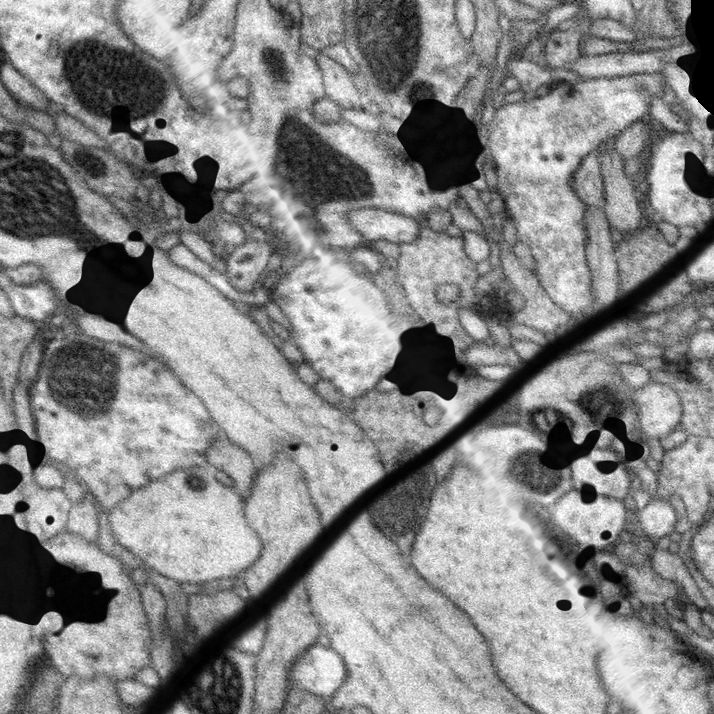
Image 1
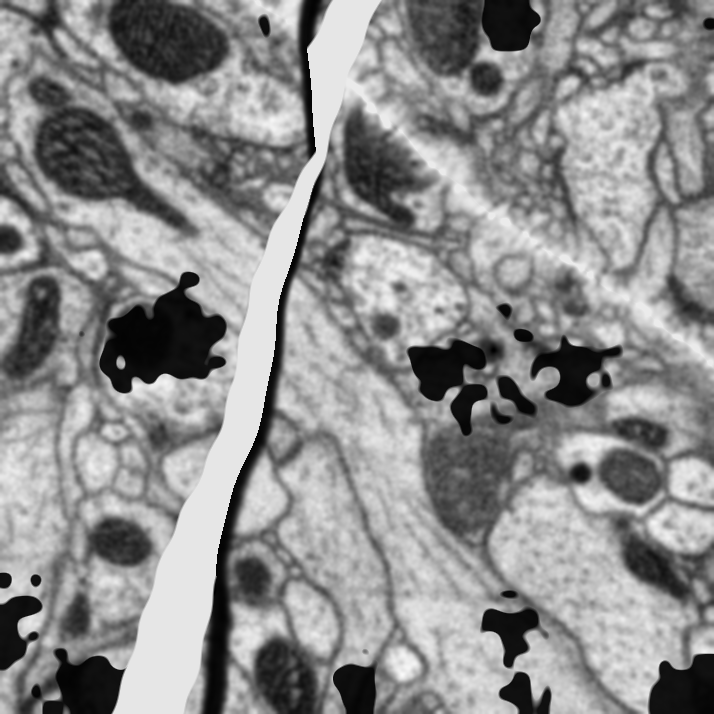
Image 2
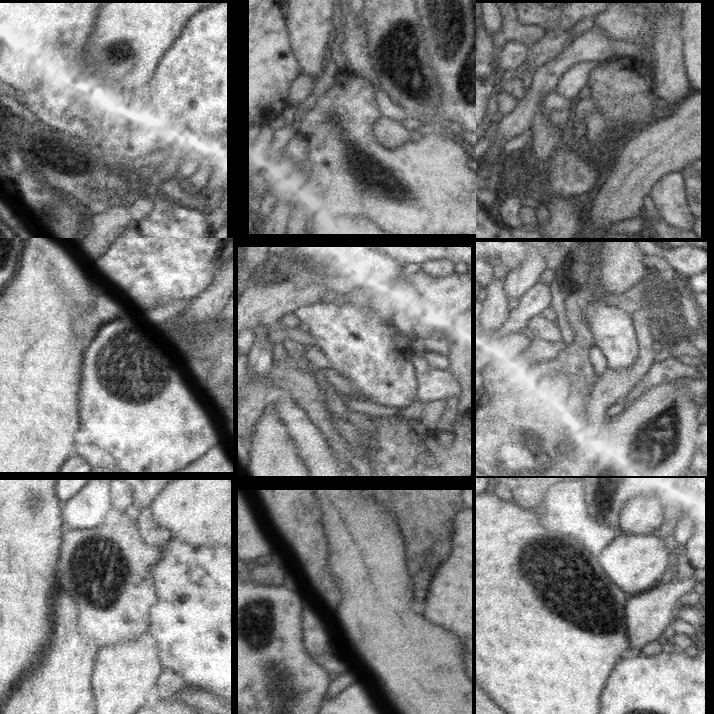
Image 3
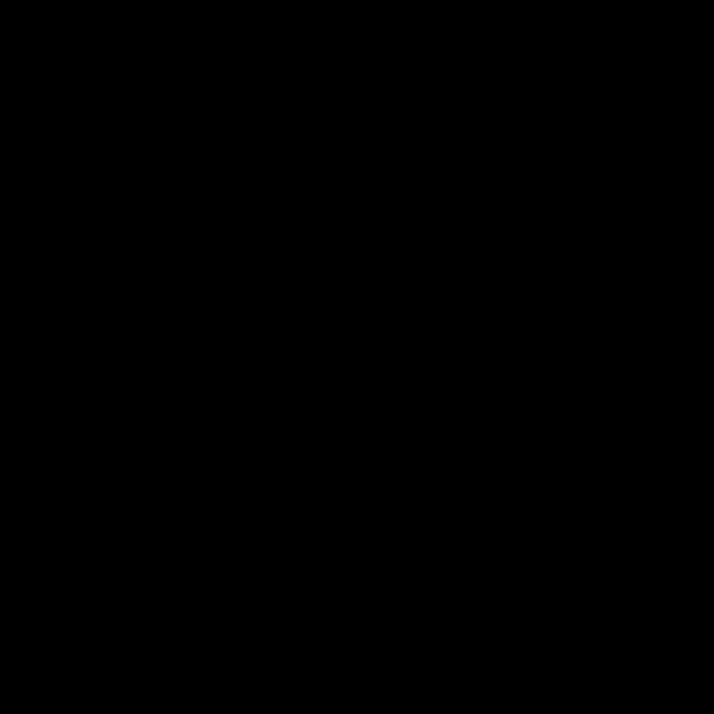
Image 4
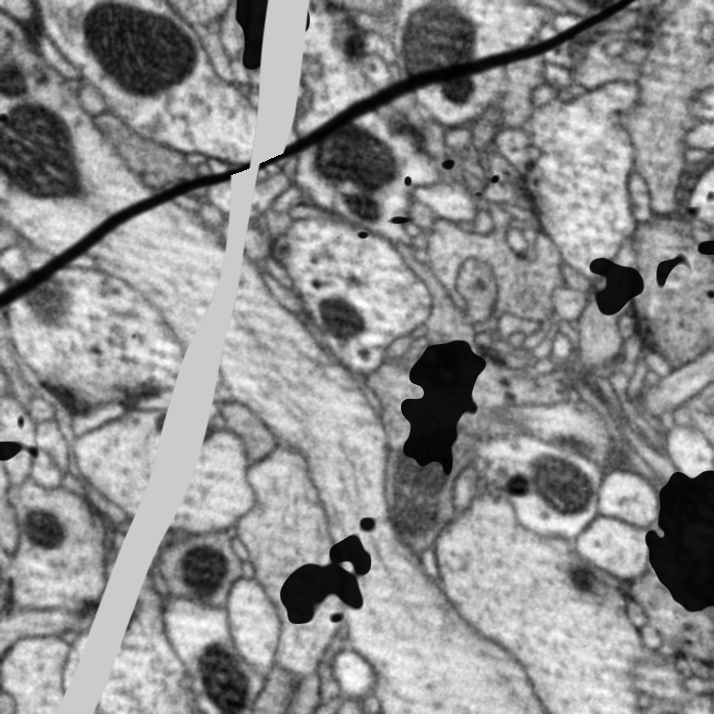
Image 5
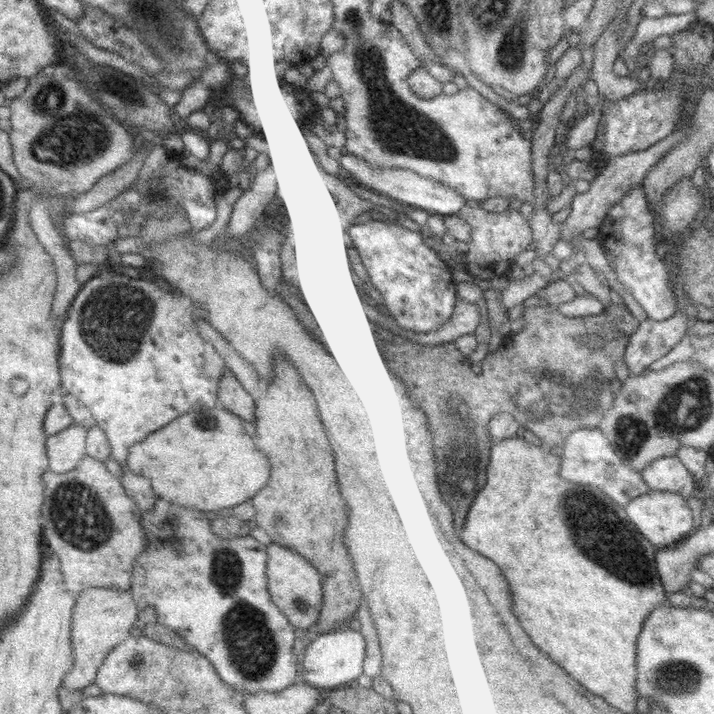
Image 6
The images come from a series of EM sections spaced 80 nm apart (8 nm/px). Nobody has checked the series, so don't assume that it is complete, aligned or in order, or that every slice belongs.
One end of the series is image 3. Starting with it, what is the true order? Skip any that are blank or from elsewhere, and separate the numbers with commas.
3, 6, 1, 2, 5

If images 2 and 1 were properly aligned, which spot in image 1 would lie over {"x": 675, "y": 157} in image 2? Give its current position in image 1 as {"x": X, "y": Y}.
{"x": 608, "y": 183}

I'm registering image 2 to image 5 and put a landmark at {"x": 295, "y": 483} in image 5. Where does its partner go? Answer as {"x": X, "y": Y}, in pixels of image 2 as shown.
{"x": 327, "y": 486}

